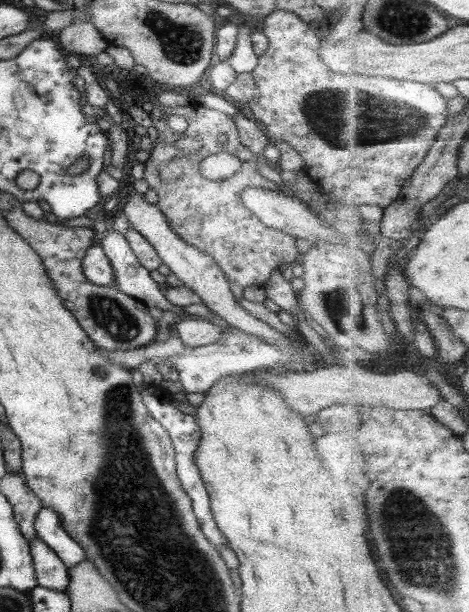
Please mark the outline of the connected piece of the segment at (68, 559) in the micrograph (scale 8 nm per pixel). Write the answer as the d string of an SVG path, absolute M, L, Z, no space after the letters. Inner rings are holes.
M43 507L39 513L35 515L34 529L36 537L44 541L53 553L61 559L61 563L67 569L71 568L77 563L86 560L81 546L75 543L68 535L61 529L57 515L53 510L47 510Z

